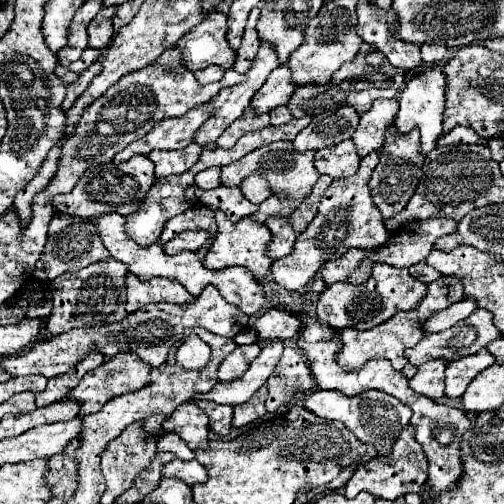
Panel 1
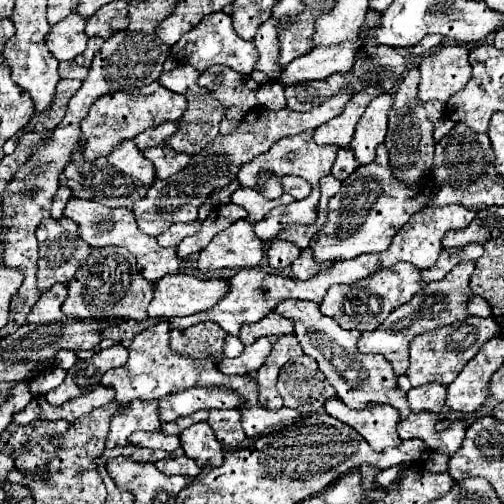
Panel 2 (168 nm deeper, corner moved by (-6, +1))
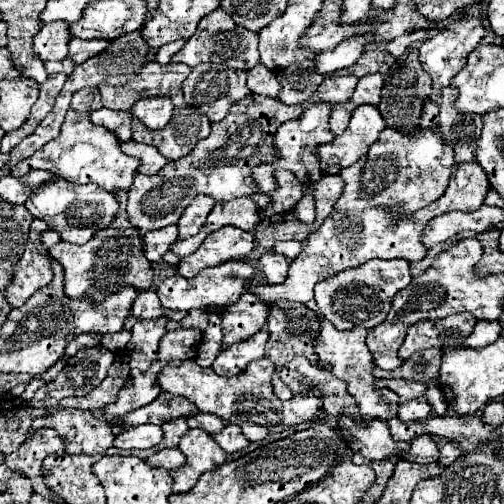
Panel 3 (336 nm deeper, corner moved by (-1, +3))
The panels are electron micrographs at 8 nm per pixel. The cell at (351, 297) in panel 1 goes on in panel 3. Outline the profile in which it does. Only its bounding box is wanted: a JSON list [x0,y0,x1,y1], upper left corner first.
[315,260,411,330]

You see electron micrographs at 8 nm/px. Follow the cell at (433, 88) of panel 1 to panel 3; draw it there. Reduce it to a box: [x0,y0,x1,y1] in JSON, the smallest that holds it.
[419,4,485,90]

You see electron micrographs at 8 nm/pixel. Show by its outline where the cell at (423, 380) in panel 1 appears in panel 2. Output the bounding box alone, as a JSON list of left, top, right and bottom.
[408,382,446,414]

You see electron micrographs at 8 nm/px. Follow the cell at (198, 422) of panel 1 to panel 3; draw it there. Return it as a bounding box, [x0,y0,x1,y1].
[171,428,227,492]

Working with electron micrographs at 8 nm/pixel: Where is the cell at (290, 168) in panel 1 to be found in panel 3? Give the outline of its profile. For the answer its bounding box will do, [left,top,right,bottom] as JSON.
[251,104,335,224]

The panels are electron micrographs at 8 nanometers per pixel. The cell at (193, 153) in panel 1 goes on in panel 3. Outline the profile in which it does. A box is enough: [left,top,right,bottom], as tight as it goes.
[121,140,169,176]

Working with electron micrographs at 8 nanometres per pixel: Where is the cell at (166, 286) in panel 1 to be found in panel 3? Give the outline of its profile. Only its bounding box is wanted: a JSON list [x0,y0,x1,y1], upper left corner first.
[159,260,255,310]

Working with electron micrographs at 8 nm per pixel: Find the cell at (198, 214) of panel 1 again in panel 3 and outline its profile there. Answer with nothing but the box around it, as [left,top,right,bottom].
[143,226,179,262]

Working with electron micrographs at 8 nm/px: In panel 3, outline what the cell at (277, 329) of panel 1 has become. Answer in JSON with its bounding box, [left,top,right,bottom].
[221,292,269,346]

